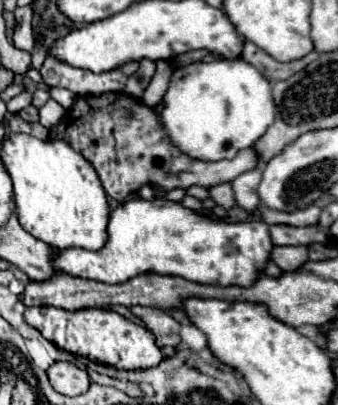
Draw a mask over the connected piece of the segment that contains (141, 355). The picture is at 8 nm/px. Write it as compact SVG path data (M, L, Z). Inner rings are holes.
M40 305L40 307L26 307L24 319L56 347L76 355L84 355L96 363L112 365L116 369L148 369L148 367L156 367L164 359L152 331L128 321L116 311L96 309L96 307L66 311L50 305Z

